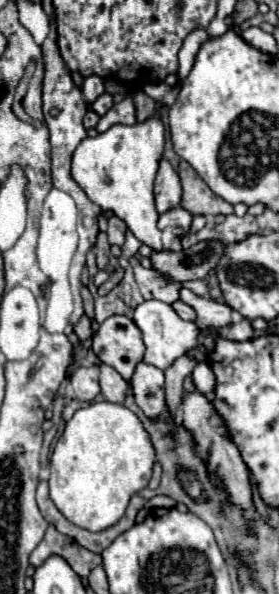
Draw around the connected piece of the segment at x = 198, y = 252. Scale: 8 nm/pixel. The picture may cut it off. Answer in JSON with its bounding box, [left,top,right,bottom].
[150,241,224,283]

